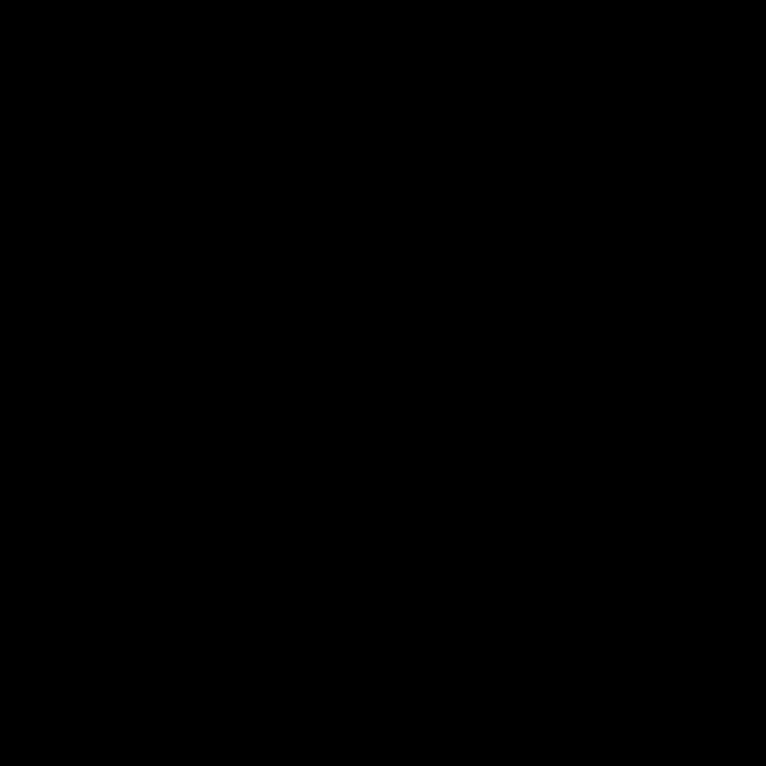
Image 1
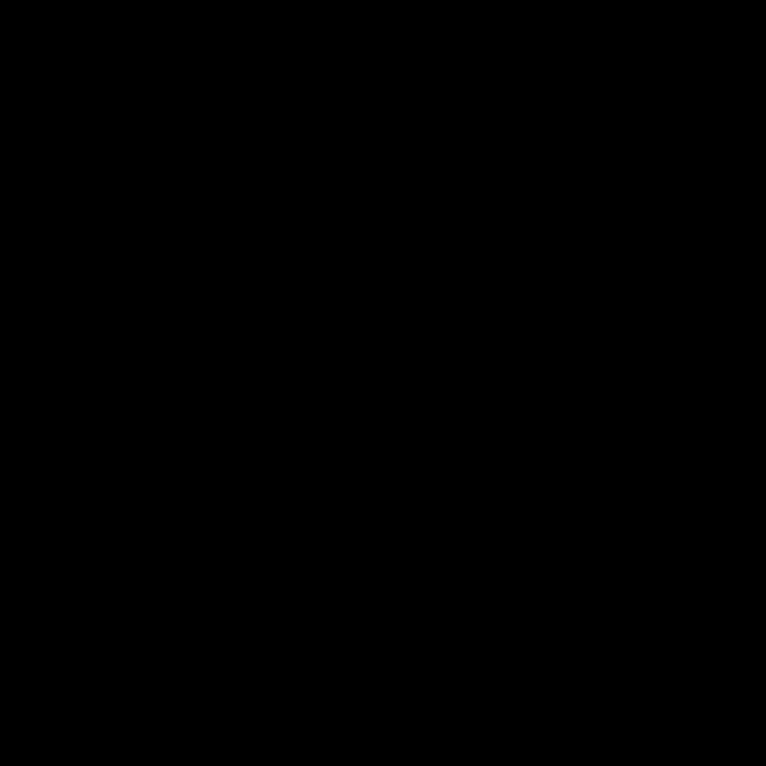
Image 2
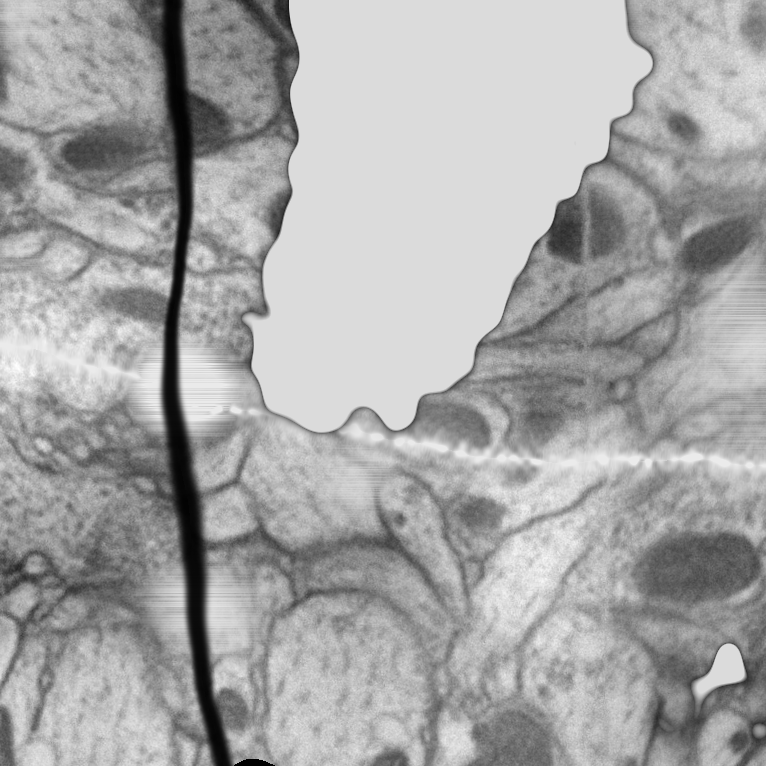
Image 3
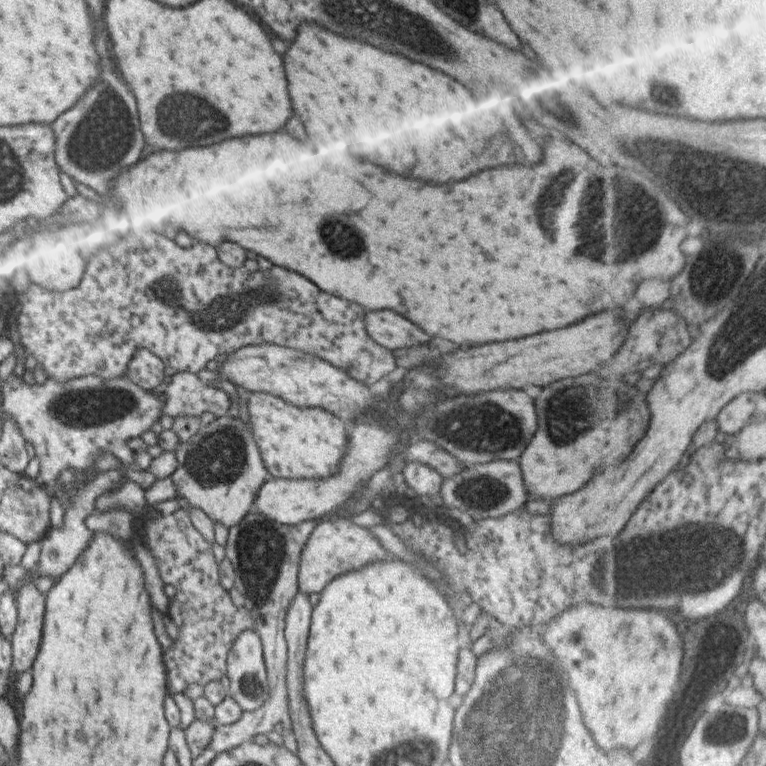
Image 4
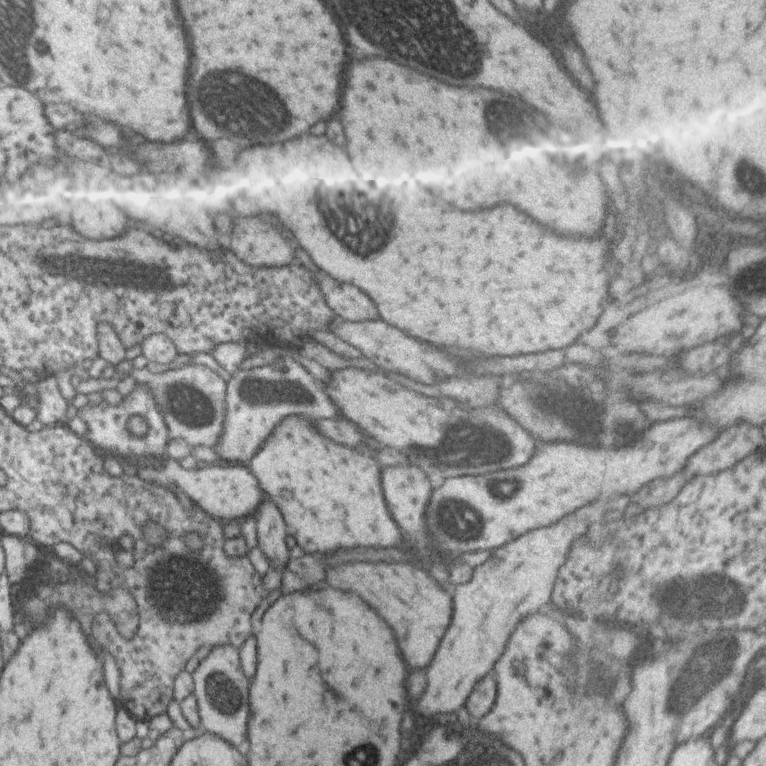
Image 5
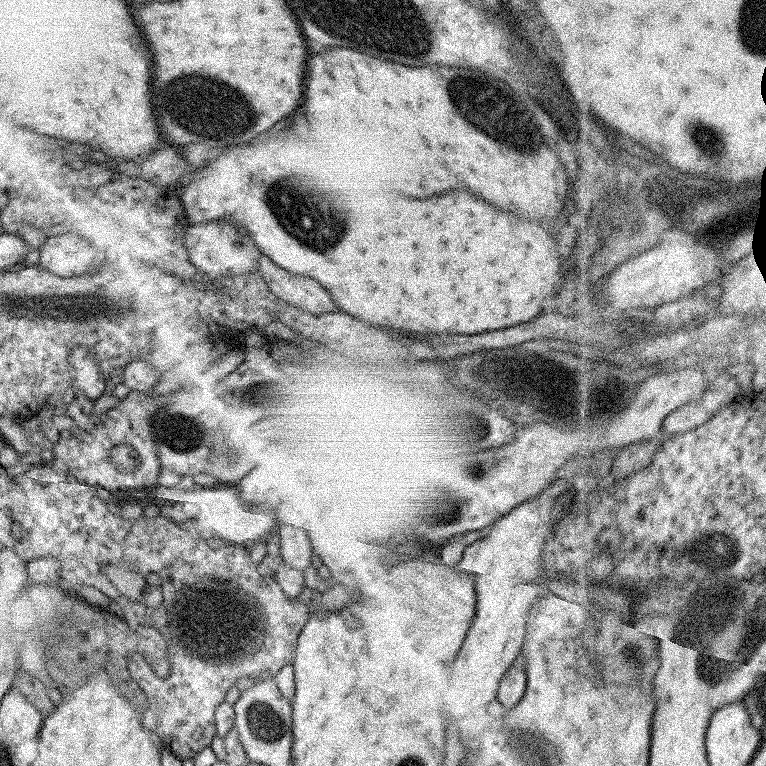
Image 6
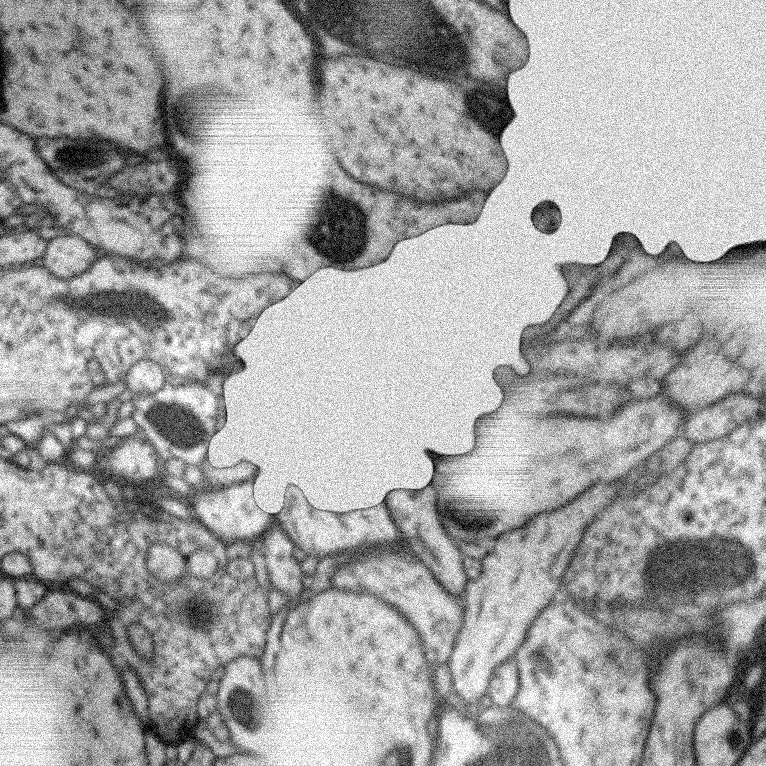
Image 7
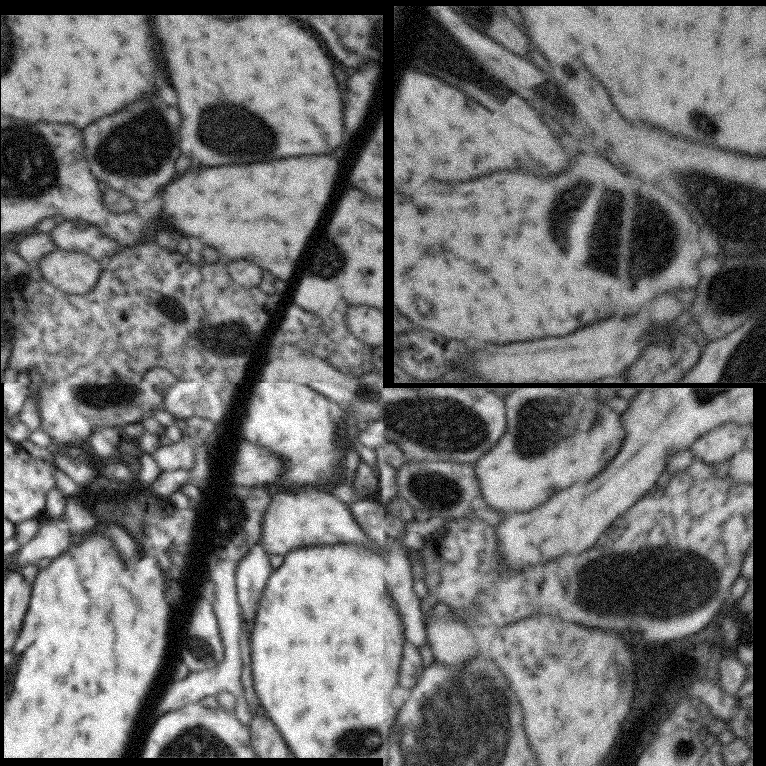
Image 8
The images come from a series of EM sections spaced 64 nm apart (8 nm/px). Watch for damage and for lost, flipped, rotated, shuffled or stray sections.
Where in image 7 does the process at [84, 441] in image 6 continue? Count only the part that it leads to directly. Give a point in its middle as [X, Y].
[136, 461]

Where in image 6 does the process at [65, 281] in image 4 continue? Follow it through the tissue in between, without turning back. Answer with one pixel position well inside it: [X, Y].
[65, 255]

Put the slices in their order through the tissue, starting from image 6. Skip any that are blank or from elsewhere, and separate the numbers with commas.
6, 5, 7, 3, 8, 4

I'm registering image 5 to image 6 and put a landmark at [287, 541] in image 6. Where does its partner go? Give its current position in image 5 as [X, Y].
[263, 517]

